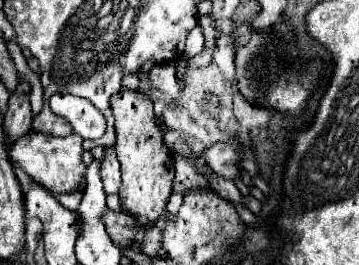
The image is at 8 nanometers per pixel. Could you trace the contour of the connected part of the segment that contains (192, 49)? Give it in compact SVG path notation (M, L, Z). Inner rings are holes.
M196 26L190 34L188 34L188 40L186 40L186 56L192 58L192 56L198 56L202 50L204 50L204 34L200 30L200 26Z

